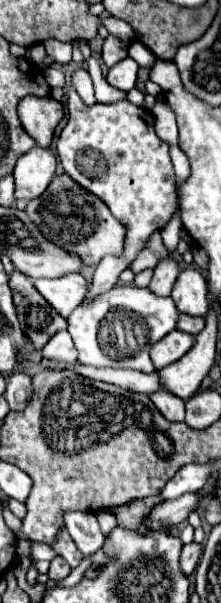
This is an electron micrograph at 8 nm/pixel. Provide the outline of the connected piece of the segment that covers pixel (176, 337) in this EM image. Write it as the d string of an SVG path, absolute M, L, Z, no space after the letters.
M178 329L170 331L166 337L162 337L158 343L154 343L150 349L150 359L154 363L154 369L160 371L160 369L172 365L184 353L188 353L192 345L194 345L194 335L186 335Z

